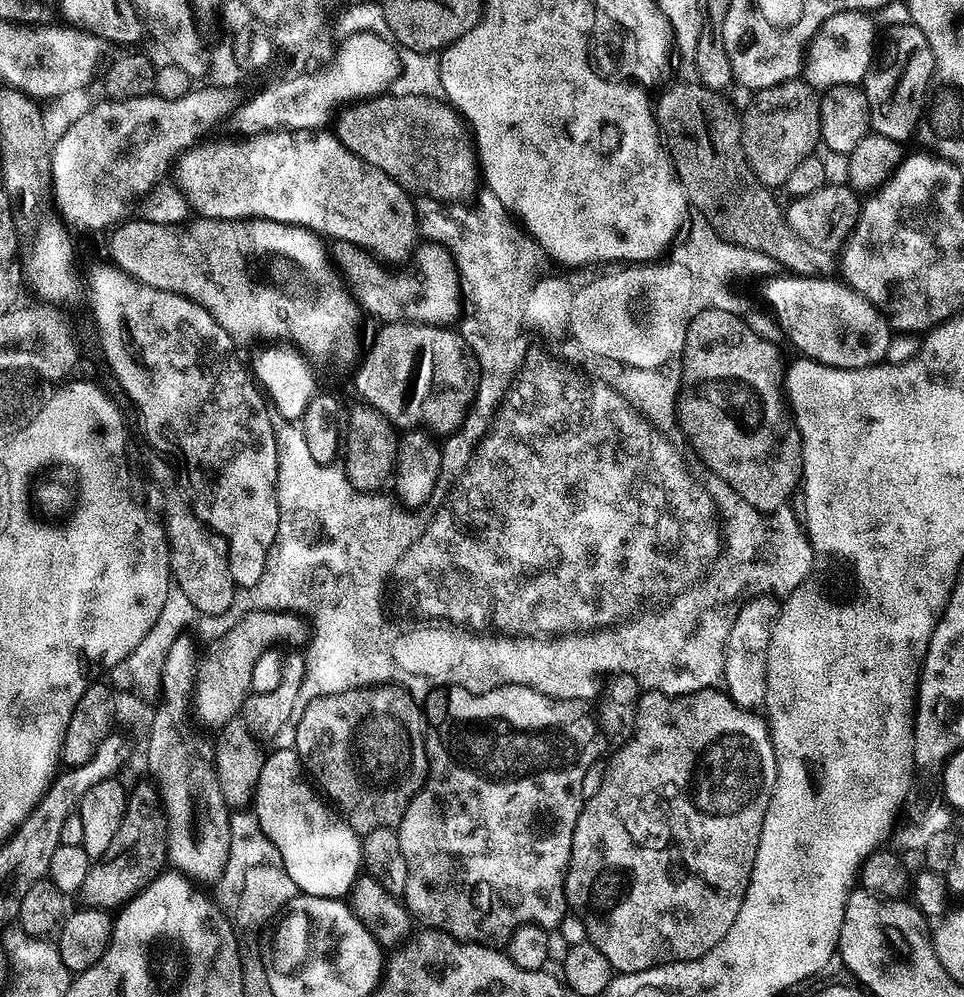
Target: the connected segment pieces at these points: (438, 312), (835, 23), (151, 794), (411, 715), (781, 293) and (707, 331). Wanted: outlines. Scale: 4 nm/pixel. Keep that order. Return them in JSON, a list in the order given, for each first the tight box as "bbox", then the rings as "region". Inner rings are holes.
[{"bbox":[342,242,462,326],"region":[[[431,242],[417,243],[407,261],[407,264],[409,263],[408,269],[405,272],[396,273],[383,272],[382,269],[376,268],[375,262],[377,263],[377,261],[365,249],[358,248],[354,244],[344,244],[342,250],[344,250],[344,272],[352,282],[352,284],[350,283],[352,294],[358,301],[359,307],[363,311],[365,308],[366,311],[373,312],[380,319],[380,322],[403,324],[408,321],[433,326],[452,326],[452,323],[455,325],[461,319],[460,294],[462,298],[462,281],[460,272],[456,268],[455,258],[444,245]]]},{"bbox":[802,11,876,90],"region":[[[863,11],[839,12],[813,34],[806,45],[802,59],[802,79],[817,90],[827,90],[843,84],[859,85],[864,79],[868,67],[874,59],[872,42],[876,36],[876,28],[872,25],[871,15]]]},{"bbox":[78,783,168,910],"region":[[[151,783],[140,784],[128,794],[126,814],[110,850],[90,866],[86,882],[82,882],[78,896],[90,908],[116,910],[128,903],[133,896],[147,888],[151,880],[160,875],[166,864],[168,826],[164,819],[159,791]]]},{"bbox":[295,683,428,834],"region":[[[390,683],[378,684],[367,688],[351,688],[338,694],[314,698],[314,702],[310,702],[306,706],[306,710],[298,713],[298,719],[295,721],[295,750],[300,756],[301,765],[305,773],[310,777],[311,783],[331,801],[336,811],[344,817],[345,823],[357,834],[378,830],[379,828],[396,828],[399,825],[402,814],[406,814],[406,806],[410,806],[412,799],[420,793],[420,787],[422,787],[425,778],[428,776],[426,731],[424,732],[424,720],[420,717],[420,707],[421,705],[407,688],[402,688],[399,684]]]},{"bbox":[764,277,893,368],"region":[[[784,277],[771,279],[764,296],[780,319],[781,330],[800,351],[797,353],[831,368],[870,368],[887,357],[884,355],[892,344],[893,329],[862,294],[834,278]]]},{"bbox":[674,308,804,514],"region":[[[710,308],[702,310],[701,313],[688,322],[688,329],[684,334],[682,363],[678,368],[678,391],[676,394],[674,420],[678,428],[684,431],[684,436],[688,439],[689,446],[696,451],[697,457],[695,456],[695,459],[703,467],[707,468],[712,476],[717,476],[726,481],[750,506],[754,506],[762,513],[771,514],[781,511],[787,505],[784,503],[795,492],[797,495],[798,489],[801,487],[804,475],[804,445],[800,442],[800,431],[796,428],[796,422],[793,420],[791,411],[786,403],[786,393],[783,389],[784,377],[786,375],[786,360],[780,357],[779,350],[766,337],[759,336],[744,320],[746,319],[734,313],[728,313],[724,309]]]}]

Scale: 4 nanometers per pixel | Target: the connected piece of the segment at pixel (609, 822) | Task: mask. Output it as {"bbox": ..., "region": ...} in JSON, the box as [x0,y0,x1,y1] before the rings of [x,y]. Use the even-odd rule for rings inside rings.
{"bbox":[564,688,776,973],"region":[[[703,688],[685,696],[667,696],[651,690],[641,691],[640,699],[636,701],[636,721],[632,727],[632,736],[613,751],[616,753],[613,754],[612,761],[609,762],[608,769],[605,770],[604,777],[601,778],[600,785],[596,788],[596,793],[593,796],[591,793],[584,801],[584,808],[580,811],[578,818],[578,826],[574,826],[568,873],[564,875],[564,899],[571,915],[573,912],[580,919],[580,924],[584,927],[585,934],[588,935],[585,936],[587,943],[592,944],[598,950],[602,950],[602,954],[606,954],[606,962],[610,962],[610,966],[617,973],[641,972],[642,970],[657,968],[659,964],[673,964],[674,962],[686,962],[687,960],[702,958],[702,954],[706,954],[706,950],[710,950],[710,946],[718,946],[718,942],[722,942],[722,938],[726,938],[726,930],[730,930],[730,926],[734,926],[734,918],[738,918],[738,910],[742,910],[742,898],[746,894],[748,883],[752,877],[754,858],[758,854],[758,838],[762,834],[762,822],[766,818],[766,810],[770,806],[770,798],[772,797],[772,788],[776,784],[776,755],[772,749],[772,738],[768,734],[767,723],[761,717],[759,720],[756,715],[755,711],[739,708],[728,697],[727,691],[720,688]]]}

